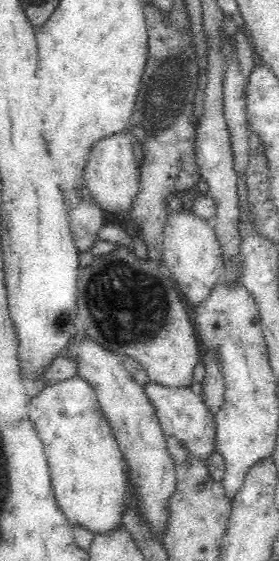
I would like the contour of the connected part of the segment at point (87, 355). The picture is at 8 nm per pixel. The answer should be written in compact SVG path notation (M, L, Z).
M73 339L67 347L64 354L78 357L79 373L85 381L89 381L97 394L101 410L105 413L108 423L110 424L112 433L116 437L118 446L126 462L127 474L126 481L128 483L128 495L132 499L132 511L135 511L135 516L139 516L140 524L148 529L148 536L151 540L157 540L162 545L162 541L167 538L167 531L171 529L170 520L170 499L174 496L174 491L177 487L177 478L175 471L175 462L171 451L167 447L167 436L163 432L163 427L159 422L159 416L155 412L155 405L148 397L144 386L139 385L123 368L119 355L114 354L95 342L87 339L81 339L76 343Z

